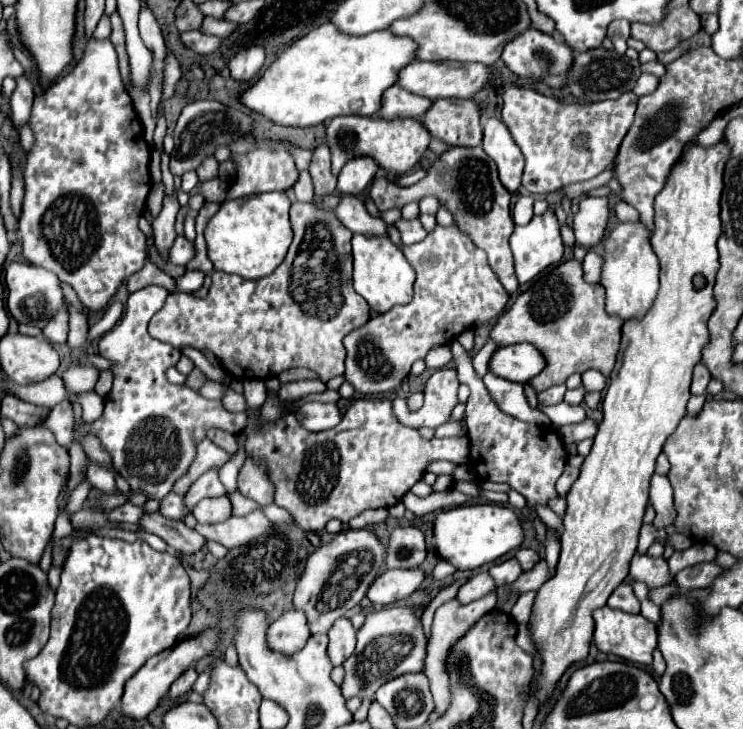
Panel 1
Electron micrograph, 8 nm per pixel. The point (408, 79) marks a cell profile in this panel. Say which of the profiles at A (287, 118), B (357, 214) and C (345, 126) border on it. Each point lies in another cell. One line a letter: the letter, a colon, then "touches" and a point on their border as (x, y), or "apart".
A: touches (401, 68)
B: apart
C: apart

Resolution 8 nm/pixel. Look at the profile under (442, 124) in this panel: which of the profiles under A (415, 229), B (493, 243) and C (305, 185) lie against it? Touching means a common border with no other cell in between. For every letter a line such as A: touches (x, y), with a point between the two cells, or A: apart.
A: apart
B: touches (465, 146)
C: apart

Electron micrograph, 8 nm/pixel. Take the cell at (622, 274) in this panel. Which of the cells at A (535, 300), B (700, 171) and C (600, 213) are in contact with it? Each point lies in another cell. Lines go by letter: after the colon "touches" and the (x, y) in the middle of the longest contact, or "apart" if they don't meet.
A: touches (604, 304)
B: touches (659, 279)
C: touches (603, 236)

